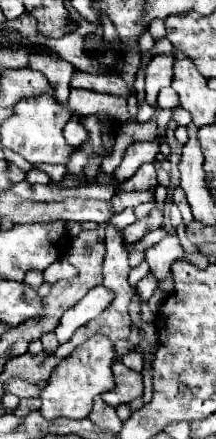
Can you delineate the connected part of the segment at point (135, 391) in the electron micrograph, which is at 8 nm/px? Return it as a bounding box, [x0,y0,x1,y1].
[102,360,144,406]

